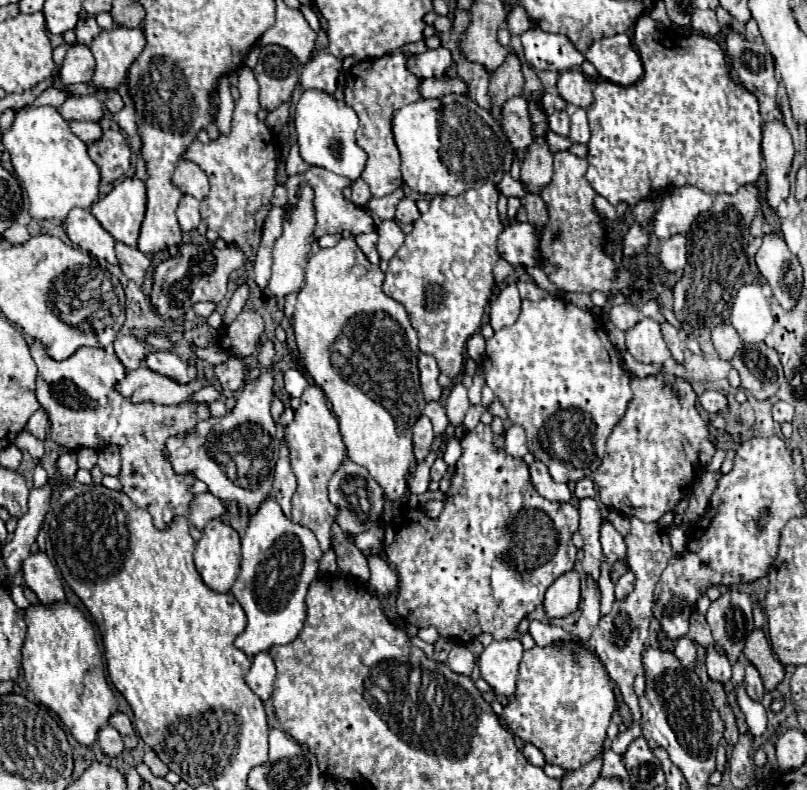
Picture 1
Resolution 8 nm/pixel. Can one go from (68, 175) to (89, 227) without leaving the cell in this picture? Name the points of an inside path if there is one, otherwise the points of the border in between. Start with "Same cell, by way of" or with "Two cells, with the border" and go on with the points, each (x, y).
Two cells, with the border (63, 222), (67, 221), (68, 215), (71, 213), (72, 209), (80, 208), (91, 210)

